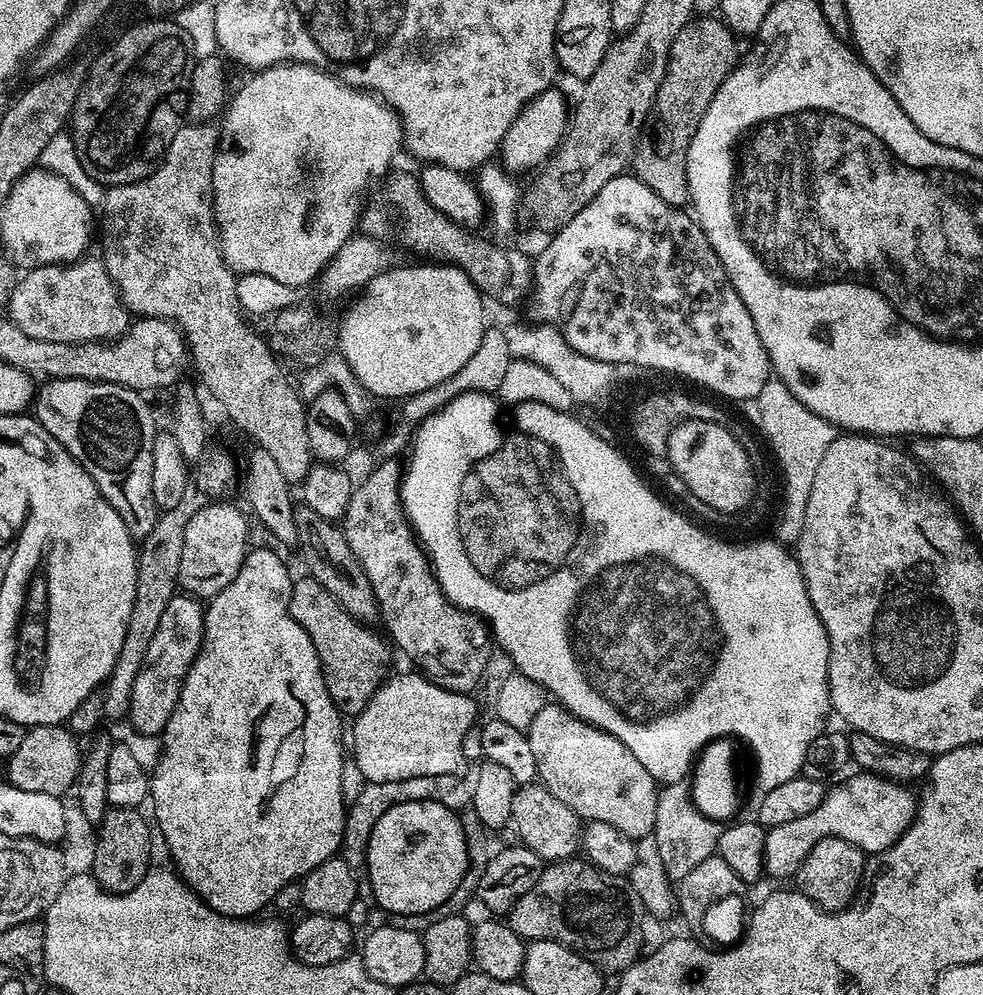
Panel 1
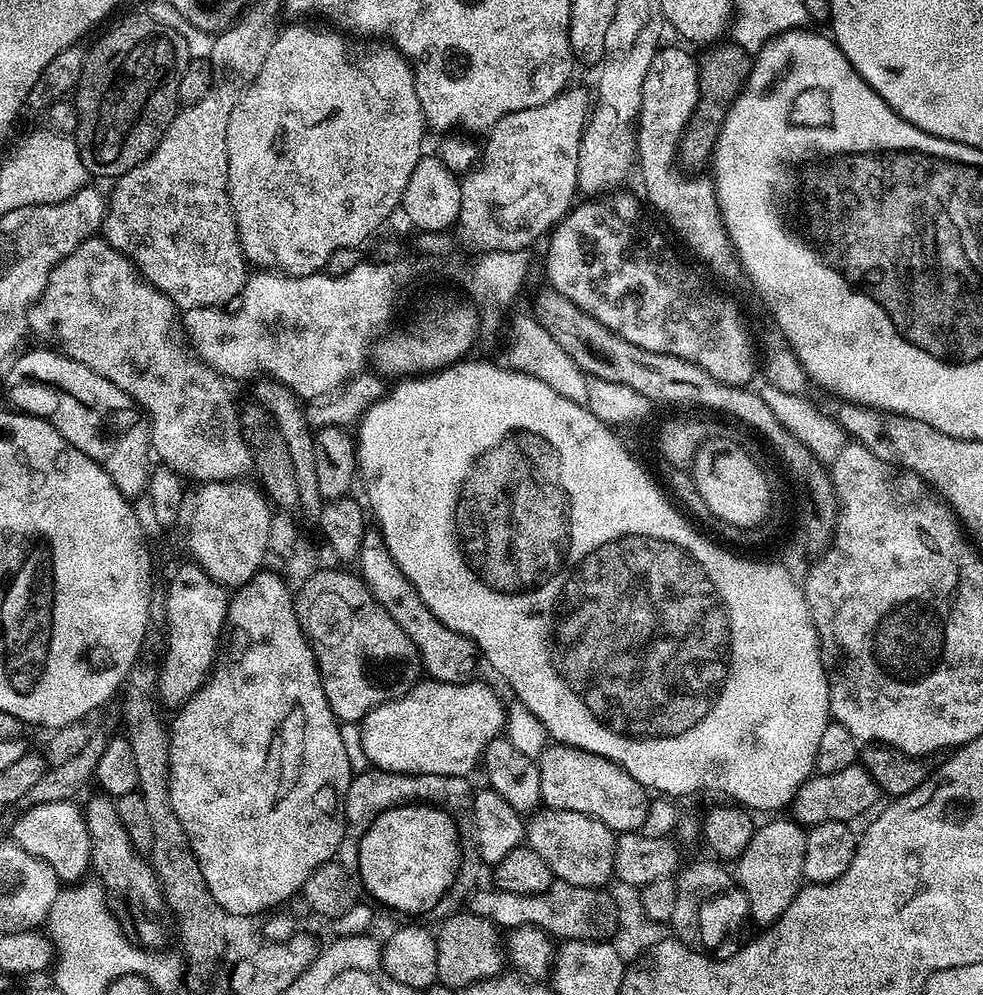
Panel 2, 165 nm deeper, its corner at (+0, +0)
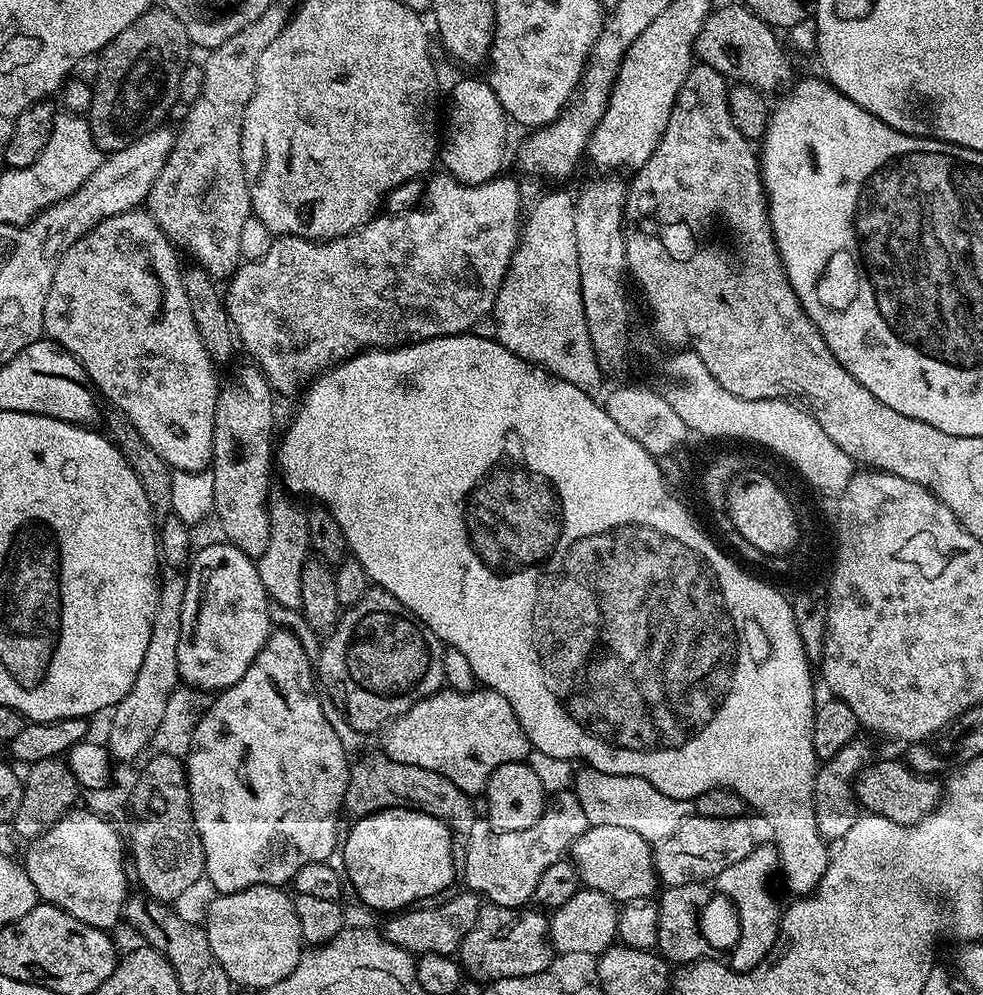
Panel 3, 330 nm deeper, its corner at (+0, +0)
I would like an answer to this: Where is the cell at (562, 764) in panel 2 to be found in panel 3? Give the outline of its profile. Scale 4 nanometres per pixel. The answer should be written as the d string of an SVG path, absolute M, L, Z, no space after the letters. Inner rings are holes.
M572 790L555 793L545 803L542 818L530 826L530 830L518 830L520 836L508 836L512 840L512 848L480 848L480 818L476 819L470 834L466 837L463 845L463 852L466 854L466 862L462 865L462 880L466 883L467 891L475 892L477 896L483 898L488 904L497 904L500 908L523 908L536 895L536 887L542 874L554 866L554 862L565 859L571 853L572 843L589 828L589 823L579 805L576 793Z

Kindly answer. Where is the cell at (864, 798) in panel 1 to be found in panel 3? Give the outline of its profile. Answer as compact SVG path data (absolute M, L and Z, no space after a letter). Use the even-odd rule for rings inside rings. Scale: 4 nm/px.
M760 842L746 858L742 858L742 862L734 862L734 866L729 866L722 870L722 874L716 876L715 891L730 898L730 902L734 902L738 910L740 937L736 945L730 949L730 967L734 972L754 970L768 958L773 946L776 945L782 915L782 904L776 901L775 888L779 871L780 853L777 852L775 844Z

